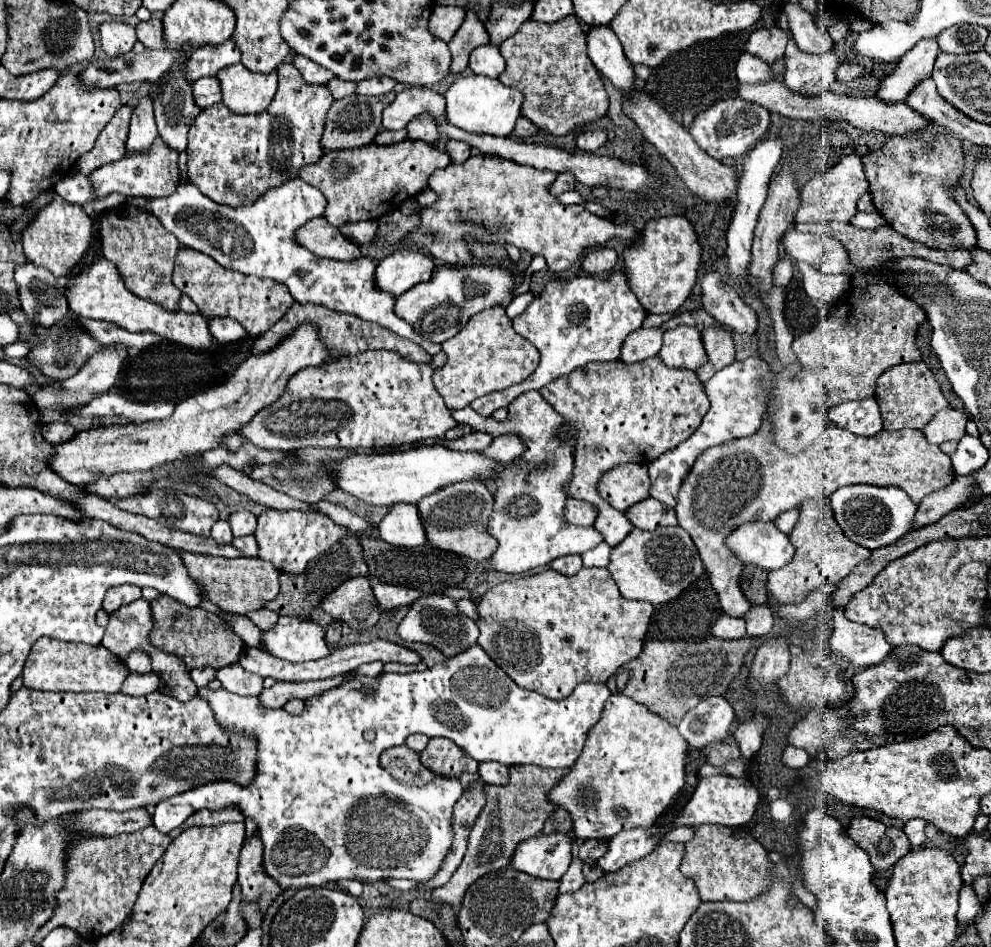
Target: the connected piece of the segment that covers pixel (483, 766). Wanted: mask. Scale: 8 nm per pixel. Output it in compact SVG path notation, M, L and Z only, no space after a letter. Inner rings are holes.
M493 761L479 763L479 777L491 785L505 785L509 783L509 767L503 763L493 763Z

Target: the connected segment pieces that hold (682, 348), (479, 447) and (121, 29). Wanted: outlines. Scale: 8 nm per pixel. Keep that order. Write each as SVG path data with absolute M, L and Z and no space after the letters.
M685 325L665 331L659 357L667 367L691 369L691 371L697 371L707 363L707 353L703 349L701 333Z
M471 433L471 435L459 437L459 439L437 439L435 443L437 443L437 445L443 445L443 447L449 447L449 449L453 449L453 451L479 453L479 451L483 451L485 447L489 447L491 441L493 441L491 435L485 435L485 433Z
M123 21L101 23L99 35L101 35L101 49L107 53L107 57L129 53L133 49L133 43L137 41L135 29Z

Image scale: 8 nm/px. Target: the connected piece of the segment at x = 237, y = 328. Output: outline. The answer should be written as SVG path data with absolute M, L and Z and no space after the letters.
M217 317L213 321L209 321L209 331L213 335L213 339L217 343L237 343L249 337L249 333L245 331L245 327L241 327L241 323L237 323L235 319L229 317Z

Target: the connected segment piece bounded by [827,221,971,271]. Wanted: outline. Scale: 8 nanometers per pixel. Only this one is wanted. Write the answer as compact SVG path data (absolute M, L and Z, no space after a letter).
M831 221L827 229L829 229L831 237L837 239L847 249L849 261L851 261L853 267L857 267L857 271L877 269L877 267L881 267L887 261L897 259L897 257L921 257L921 259L927 259L927 261L933 261L933 263L949 265L953 269L965 269L971 263L971 253L969 251L939 251L939 249L931 249L931 247L925 247L923 243L915 243L911 239L905 239L903 235L893 231L893 227L889 227L889 225L883 225L883 227L875 229L875 231L871 231L871 229L853 227L851 223Z

